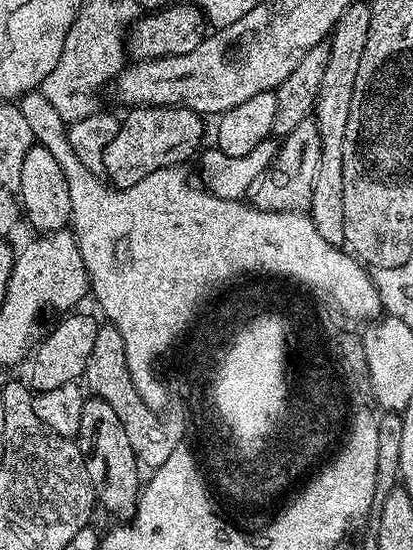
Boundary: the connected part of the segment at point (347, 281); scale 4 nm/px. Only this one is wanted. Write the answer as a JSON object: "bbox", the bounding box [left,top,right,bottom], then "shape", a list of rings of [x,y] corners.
{"bbox":[17,92,383,412],"shape":[[[41,92],[26,93],[17,99],[17,103],[26,123],[32,128],[35,143],[52,152],[52,157],[64,172],[64,180],[68,180],[69,225],[84,260],[86,275],[90,278],[92,298],[94,294],[99,308],[106,313],[105,321],[115,326],[120,336],[124,336],[124,352],[132,384],[136,384],[138,398],[144,400],[150,410],[162,412],[167,409],[162,386],[154,382],[154,354],[158,354],[158,350],[162,350],[162,346],[166,346],[166,342],[170,342],[170,338],[177,334],[178,326],[186,322],[189,306],[194,302],[198,290],[202,290],[210,278],[222,278],[231,271],[242,270],[242,267],[281,270],[326,288],[330,302],[338,305],[350,318],[374,320],[383,313],[382,301],[374,286],[371,271],[353,253],[343,249],[336,254],[326,246],[320,232],[316,232],[314,221],[305,213],[258,210],[242,200],[224,200],[211,194],[195,179],[194,183],[186,171],[187,167],[182,164],[160,168],[144,176],[140,184],[119,190],[107,184],[99,175],[88,172],[88,168],[76,160],[72,144],[68,144],[66,139],[68,125]]]}

